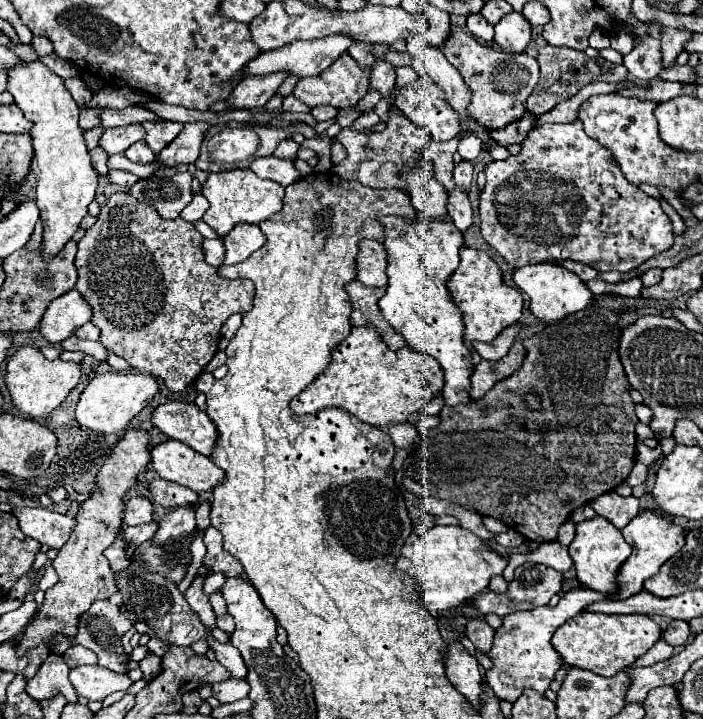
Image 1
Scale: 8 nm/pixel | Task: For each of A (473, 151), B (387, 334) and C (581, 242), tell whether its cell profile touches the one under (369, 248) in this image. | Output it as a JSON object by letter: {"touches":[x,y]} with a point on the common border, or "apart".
{"A":"apart","B":{"touches":[369,285]},"C":"apart"}

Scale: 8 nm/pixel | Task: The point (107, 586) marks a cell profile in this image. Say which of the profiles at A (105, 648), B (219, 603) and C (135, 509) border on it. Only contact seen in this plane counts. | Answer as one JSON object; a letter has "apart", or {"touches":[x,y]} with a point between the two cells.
{"A":{"touches":[86,611]},"B":"apart","C":{"touches":[123,514]}}

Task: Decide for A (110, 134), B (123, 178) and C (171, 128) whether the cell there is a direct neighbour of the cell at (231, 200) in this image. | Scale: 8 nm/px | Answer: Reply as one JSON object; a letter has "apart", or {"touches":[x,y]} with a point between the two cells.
{"A":"apart","B":"apart","C":"apart"}

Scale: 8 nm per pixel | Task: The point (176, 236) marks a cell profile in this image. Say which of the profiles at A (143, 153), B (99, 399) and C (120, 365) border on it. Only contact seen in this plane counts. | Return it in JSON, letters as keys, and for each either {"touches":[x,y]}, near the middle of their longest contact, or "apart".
{"A":"apart","B":{"touches":[145,373]},"C":{"touches":[122,357]}}

